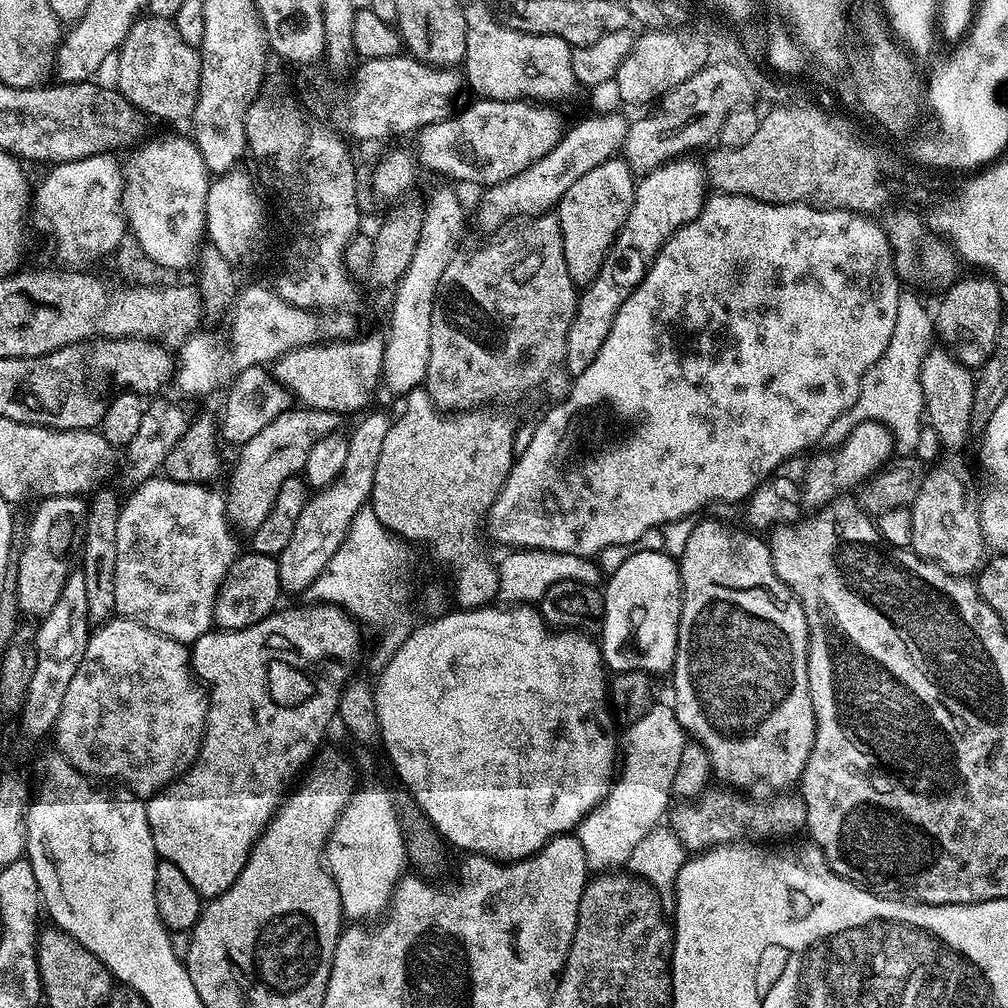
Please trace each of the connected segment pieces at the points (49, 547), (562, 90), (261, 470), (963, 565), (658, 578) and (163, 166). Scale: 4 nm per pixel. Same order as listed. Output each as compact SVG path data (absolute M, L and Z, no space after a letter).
M74 495L41 499L36 505L36 513L24 532L24 545L21 548L19 545L14 560L14 604L21 613L24 611L28 616L43 618L50 610L54 610L58 594L62 594L62 586L70 571L68 551L72 548L72 539L75 536L77 539L78 525L86 515L86 504L79 495Z
M464 4L466 18L466 54L462 65L462 76L477 97L486 100L530 100L533 102L557 102L574 89L576 79L570 66L573 45L557 36L535 36L519 32L501 22L484 4Z
M293 407L274 418L268 426L263 427L254 438L250 438L239 449L240 457L236 460L236 469L232 472L232 496L230 492L231 511L240 518L248 530L255 530L259 524L266 522L266 514L274 506L278 492L292 476L300 476L306 466L310 450L320 440L333 435L342 420L339 412L320 412L317 408Z
M948 468L930 471L921 482L918 496L910 507L912 513L912 547L911 551L930 564L936 564L952 576L971 577L985 563L986 545L980 521L980 500L972 493L972 488L964 480L959 480Z
M632 550L626 562L603 585L604 623L598 633L600 654L605 665L613 673L618 672L652 672L671 673L672 663L676 657L678 626L680 625L680 565L665 551L652 552Z
M185 136L145 139L127 153L128 161L124 160L122 164L122 215L131 235L135 236L142 250L154 262L175 270L182 270L195 261L197 251L205 239L204 219L210 185L210 173L202 154L195 143Z

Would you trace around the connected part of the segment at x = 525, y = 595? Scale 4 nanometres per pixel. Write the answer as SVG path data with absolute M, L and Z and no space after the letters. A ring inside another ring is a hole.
M522 548L509 553L498 564L498 600L504 606L535 605L544 597L546 590L550 590L550 586L563 580L576 580L579 584L593 586L599 585L602 580L600 568L587 556L544 552L541 548Z

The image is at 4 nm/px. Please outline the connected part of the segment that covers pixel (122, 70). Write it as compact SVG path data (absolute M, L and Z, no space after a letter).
M145 15L133 24L132 29L126 34L126 38L120 44L116 60L115 87L127 100L133 104L145 117L156 120L169 120L176 124L179 120L191 121L194 114L194 106L198 102L198 90L200 89L200 57L197 49L191 48L186 42L182 42L182 34L178 34L175 23L163 16Z

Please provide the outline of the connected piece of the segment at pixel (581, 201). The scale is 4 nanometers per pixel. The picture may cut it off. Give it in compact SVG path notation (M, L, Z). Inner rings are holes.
M613 158L582 174L582 178L578 178L578 182L574 182L574 186L562 194L554 214L560 220L566 270L570 270L570 278L576 285L590 283L598 270L602 270L602 262L626 222L626 214L630 214L636 186L637 181L627 159Z

